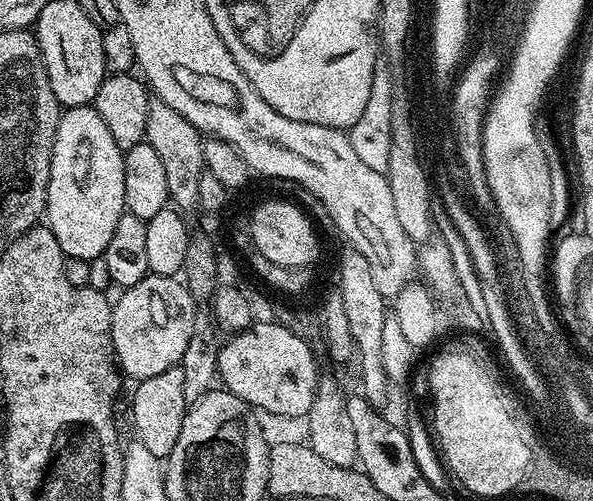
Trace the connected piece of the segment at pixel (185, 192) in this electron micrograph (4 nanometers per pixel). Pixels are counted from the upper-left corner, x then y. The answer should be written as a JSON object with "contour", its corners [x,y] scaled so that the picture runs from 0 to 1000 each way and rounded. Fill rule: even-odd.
{"contour":[[[263,198],[253,200],[248,214],[248,261],[243,287],[261,293],[270,321],[275,325],[275,341],[282,349],[282,381],[287,403],[300,419],[322,421],[332,417],[336,397],[336,349],[349,343],[342,317],[342,269],[295,214],[282,214],[282,206]]]}

